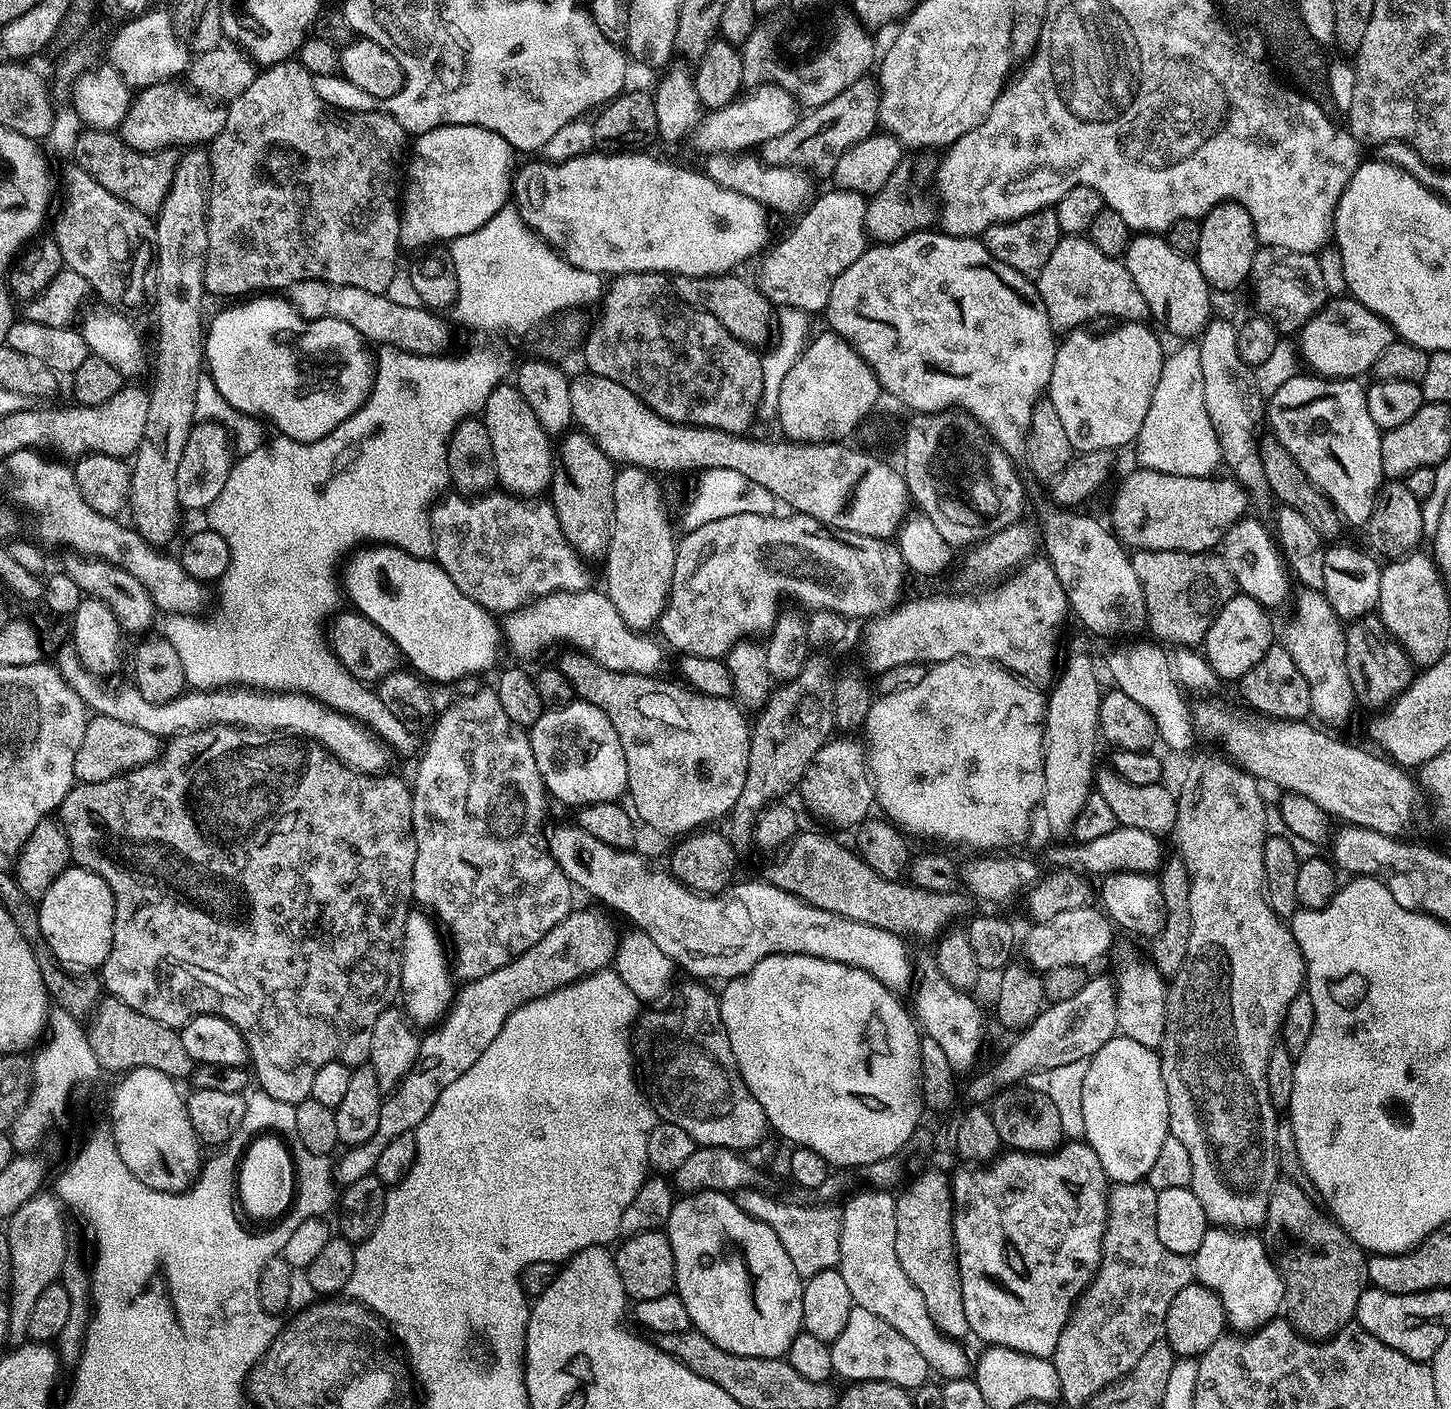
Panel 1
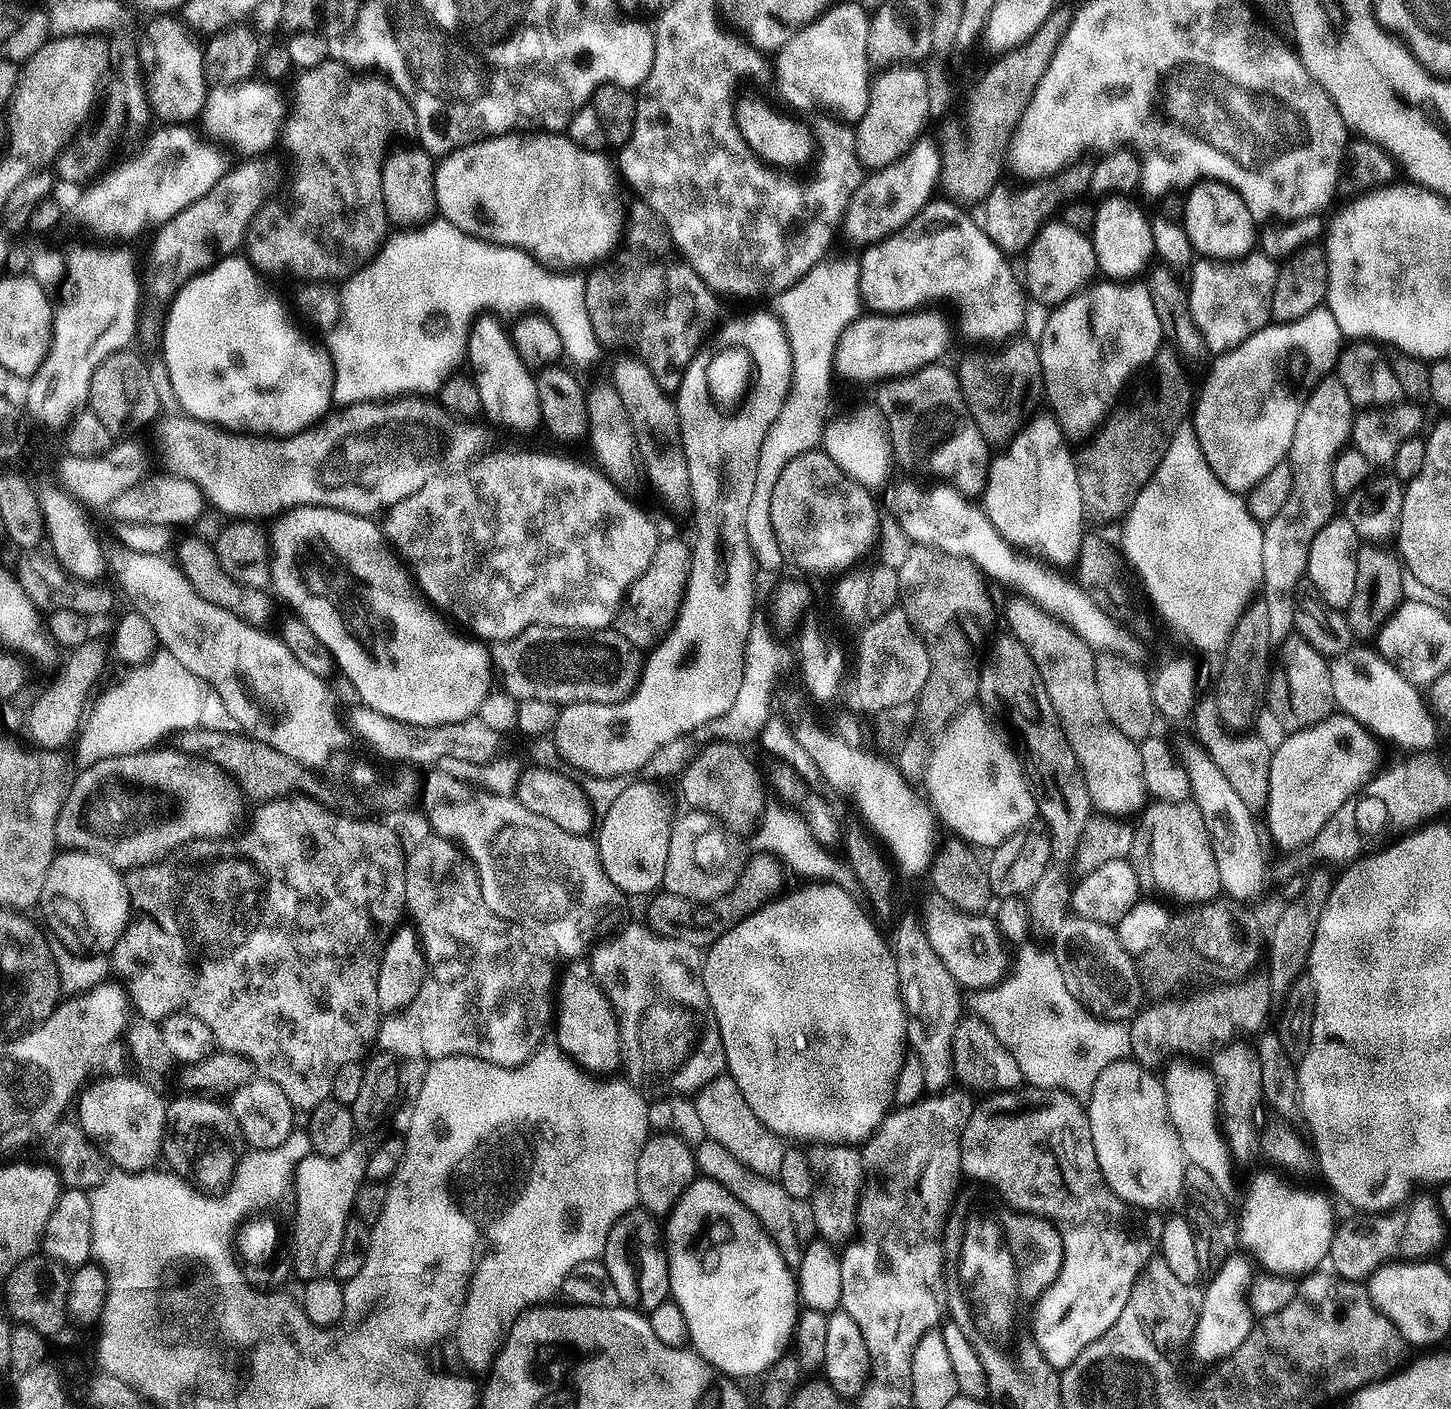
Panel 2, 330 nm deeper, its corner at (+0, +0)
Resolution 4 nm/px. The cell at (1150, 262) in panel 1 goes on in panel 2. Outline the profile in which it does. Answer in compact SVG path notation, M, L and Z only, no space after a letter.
M1108 194L1103 197L1101 204L1095 205L1096 221L1090 233L1094 254L1096 255L1096 267L1101 273L1105 272L1105 277L1111 278L1116 282L1128 282L1145 271L1149 267L1150 261L1154 256L1154 242L1152 241L1152 228L1149 217L1144 217L1144 212L1138 205L1124 194Z

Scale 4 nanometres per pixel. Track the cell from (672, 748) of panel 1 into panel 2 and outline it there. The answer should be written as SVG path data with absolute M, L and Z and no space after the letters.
M534 626L522 630L509 640L498 640L491 645L490 659L498 684L515 700L537 700L551 704L617 704L627 700L640 683L642 656L631 642L611 627L584 630L577 634L571 628Z

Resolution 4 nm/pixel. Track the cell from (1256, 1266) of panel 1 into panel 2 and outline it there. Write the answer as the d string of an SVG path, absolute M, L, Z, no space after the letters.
M1268 1171L1272 1172L1258 1173L1248 1188L1244 1216L1240 1220L1240 1240L1244 1243L1244 1250L1258 1264L1260 1262L1265 1273L1293 1278L1307 1277L1327 1261L1338 1215L1322 1193L1312 1188L1299 1188L1283 1180L1279 1171Z

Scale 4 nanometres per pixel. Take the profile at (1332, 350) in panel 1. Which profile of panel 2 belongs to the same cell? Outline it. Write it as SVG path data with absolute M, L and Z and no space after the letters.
M1323 304L1289 324L1267 324L1246 342L1213 359L1206 381L1195 393L1190 423L1210 470L1214 470L1226 490L1251 493L1274 466L1285 463L1294 438L1294 426L1298 426L1298 414L1302 414L1313 386L1335 369L1343 344L1338 324Z

